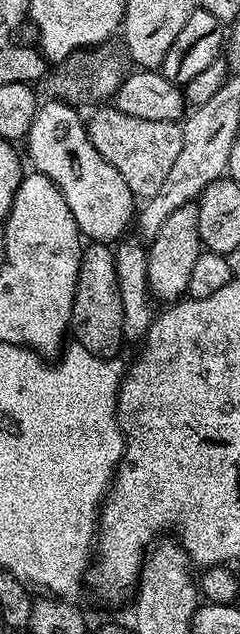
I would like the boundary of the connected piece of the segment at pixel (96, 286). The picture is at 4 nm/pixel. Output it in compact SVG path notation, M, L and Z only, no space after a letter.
M90 242L81 252L75 301L69 322L72 338L83 349L96 355L113 357L123 344L123 301L117 280L117 257L109 243Z

